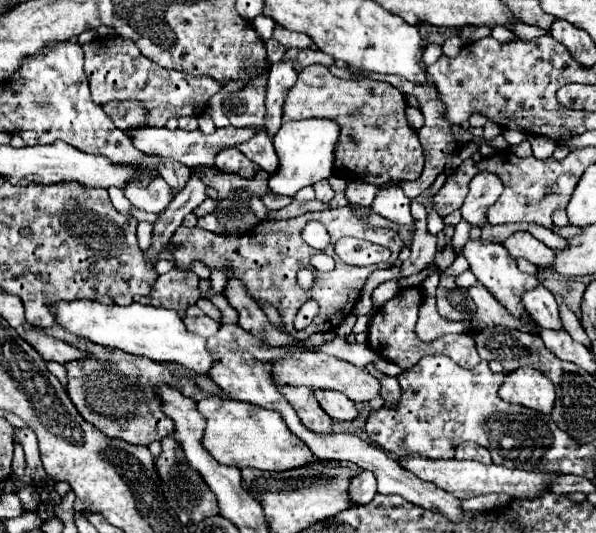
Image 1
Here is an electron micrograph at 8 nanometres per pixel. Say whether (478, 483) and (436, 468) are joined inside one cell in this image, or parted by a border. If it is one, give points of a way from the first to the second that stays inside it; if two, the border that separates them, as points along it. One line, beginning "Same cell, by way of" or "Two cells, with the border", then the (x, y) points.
Same cell, by way of (457, 477)

